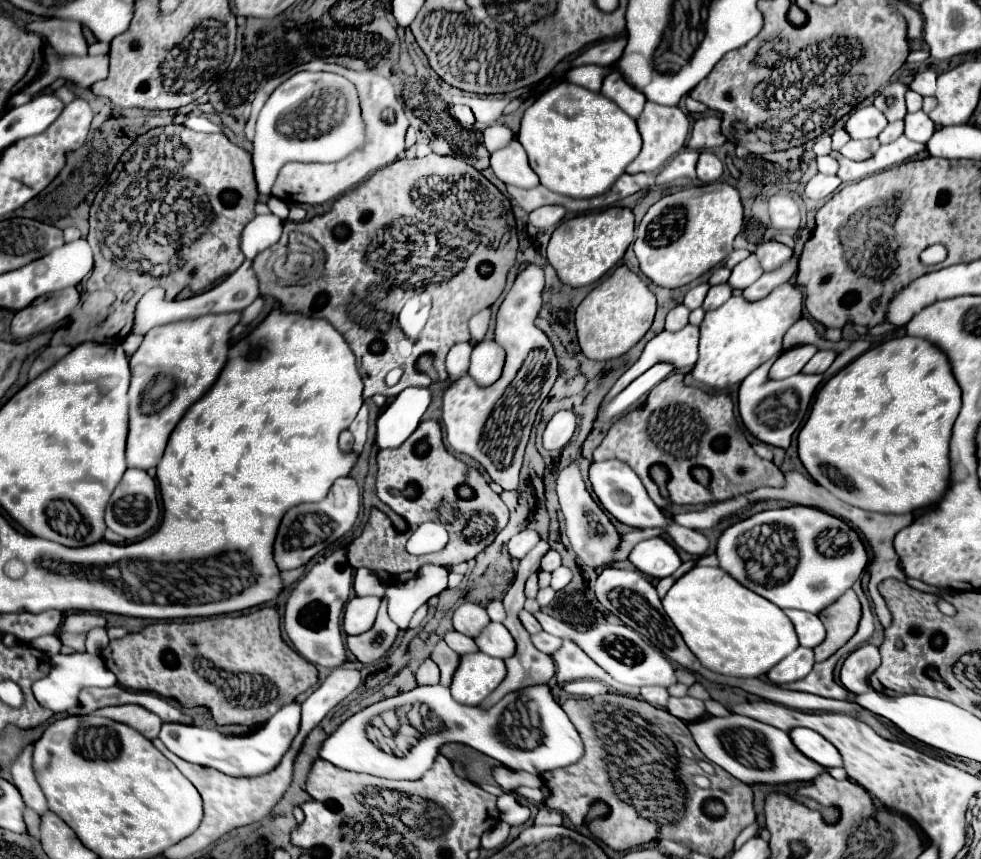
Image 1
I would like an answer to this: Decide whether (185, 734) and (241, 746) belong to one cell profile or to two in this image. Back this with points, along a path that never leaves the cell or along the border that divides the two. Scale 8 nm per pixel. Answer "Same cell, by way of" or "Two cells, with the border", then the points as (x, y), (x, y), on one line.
Same cell, by way of (205, 746)

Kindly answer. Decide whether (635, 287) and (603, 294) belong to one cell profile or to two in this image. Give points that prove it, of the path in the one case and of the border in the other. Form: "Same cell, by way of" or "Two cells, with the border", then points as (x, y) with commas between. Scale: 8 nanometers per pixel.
Same cell, by way of (621, 290)

